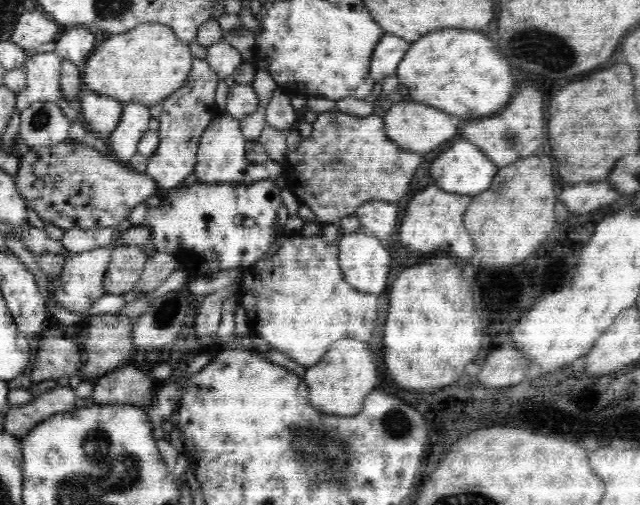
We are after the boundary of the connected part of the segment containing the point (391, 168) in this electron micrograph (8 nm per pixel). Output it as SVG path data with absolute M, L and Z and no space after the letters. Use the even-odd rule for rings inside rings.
M341 110L320 113L312 123L312 134L303 138L295 150L290 150L282 163L285 178L284 188L288 188L301 204L311 208L319 224L339 224L342 217L354 215L365 201L399 201L407 195L409 185L417 167L421 165L421 155L401 149L385 133L383 115L355 116Z

